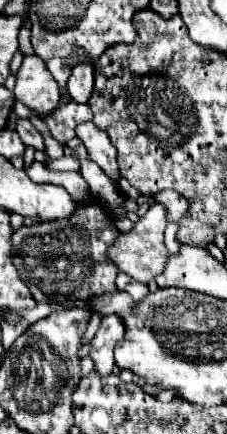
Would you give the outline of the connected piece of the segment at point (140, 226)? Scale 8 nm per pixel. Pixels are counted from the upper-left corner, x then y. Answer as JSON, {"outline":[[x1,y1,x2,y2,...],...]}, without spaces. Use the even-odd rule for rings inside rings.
{"outline":[[157,202,149,206,147,214,139,218,139,222,133,224,133,230,129,234,119,234,117,242,107,250,109,260,113,260,117,264,117,268,125,274,129,274,131,278,139,280,139,282,151,282,157,274,161,274,161,270,165,268,167,260,169,260,169,250,163,244,163,232,167,228,169,220,167,220,167,210,165,206,159,206]]}

